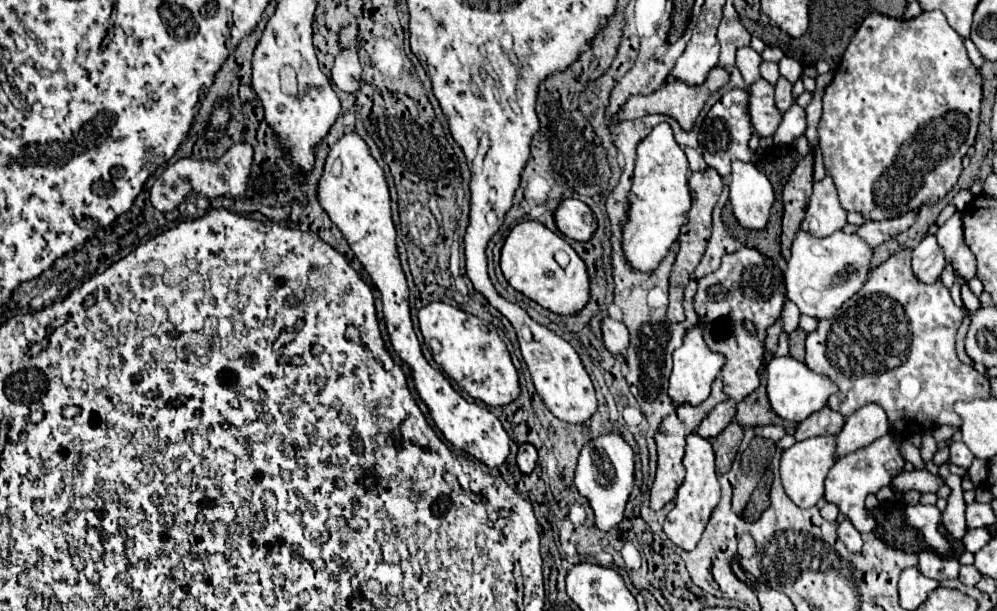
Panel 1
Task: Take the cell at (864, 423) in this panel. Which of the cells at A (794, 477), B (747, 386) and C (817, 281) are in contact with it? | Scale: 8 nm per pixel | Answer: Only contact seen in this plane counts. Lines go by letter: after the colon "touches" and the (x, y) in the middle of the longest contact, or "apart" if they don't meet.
A: touches (836, 446)
B: apart
C: apart

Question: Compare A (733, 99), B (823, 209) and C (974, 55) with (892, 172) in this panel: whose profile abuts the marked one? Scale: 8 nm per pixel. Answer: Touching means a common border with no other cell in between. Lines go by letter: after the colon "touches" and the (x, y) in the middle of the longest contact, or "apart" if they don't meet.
A: apart
B: touches (837, 192)
C: touches (968, 56)

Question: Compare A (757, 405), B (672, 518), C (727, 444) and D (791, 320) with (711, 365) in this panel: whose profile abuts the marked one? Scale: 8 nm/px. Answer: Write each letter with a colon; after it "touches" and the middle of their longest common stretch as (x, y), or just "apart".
A: apart
B: apart
C: apart
D: apart

